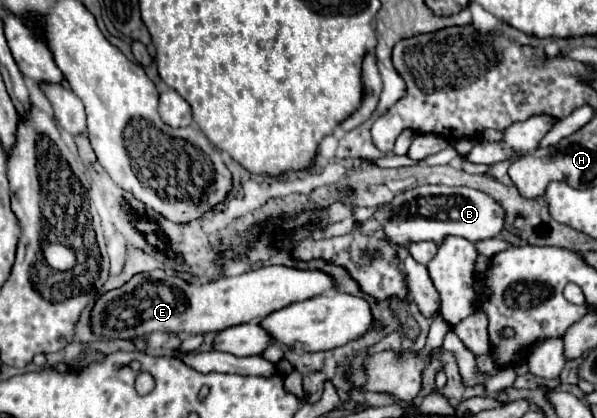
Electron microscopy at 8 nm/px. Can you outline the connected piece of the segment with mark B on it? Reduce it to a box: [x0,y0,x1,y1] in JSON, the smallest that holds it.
[374,185,504,245]

